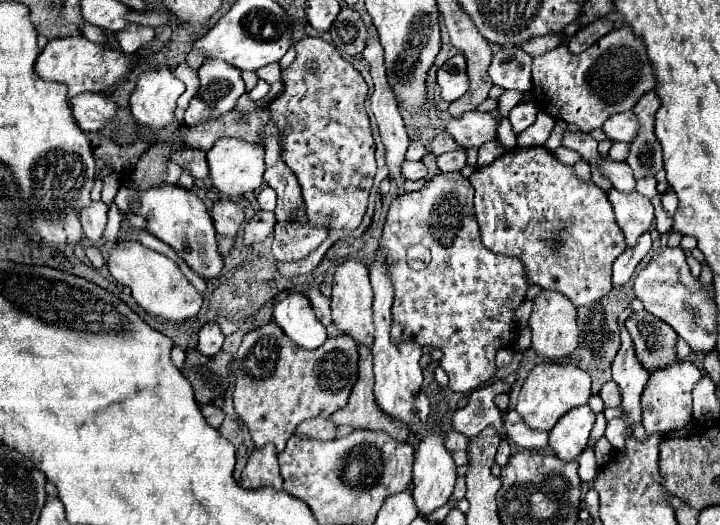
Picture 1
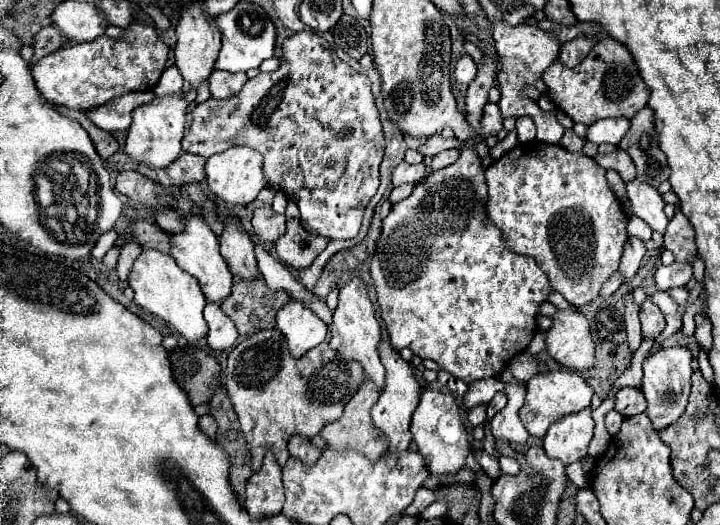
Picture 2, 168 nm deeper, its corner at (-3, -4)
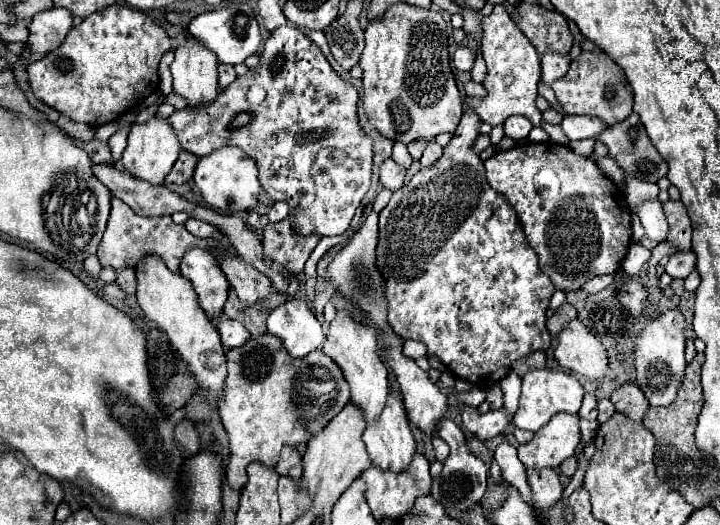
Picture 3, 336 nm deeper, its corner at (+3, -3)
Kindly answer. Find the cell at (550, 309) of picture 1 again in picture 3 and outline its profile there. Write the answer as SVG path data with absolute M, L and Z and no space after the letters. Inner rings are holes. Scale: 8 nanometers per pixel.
M573 319L569 327L559 333L555 359L563 369L583 375L591 381L603 379L609 373L607 349L579 319Z

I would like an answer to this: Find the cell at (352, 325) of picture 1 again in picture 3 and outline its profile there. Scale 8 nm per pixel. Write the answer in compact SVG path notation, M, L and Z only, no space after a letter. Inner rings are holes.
M339 311L333 323L329 325L323 351L341 367L351 387L351 403L363 411L365 423L371 425L373 421L377 421L389 395L389 373L377 355L377 331L369 325L353 321L345 311Z

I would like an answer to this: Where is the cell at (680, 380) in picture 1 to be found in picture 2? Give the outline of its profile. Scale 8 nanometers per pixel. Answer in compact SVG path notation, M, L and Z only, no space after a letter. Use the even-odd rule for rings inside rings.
M683 346L671 348L671 350L659 350L653 356L649 356L643 364L643 384L641 390L647 400L647 410L645 414L649 416L651 424L655 430L663 430L671 424L677 422L677 418L683 414L691 390L691 352Z

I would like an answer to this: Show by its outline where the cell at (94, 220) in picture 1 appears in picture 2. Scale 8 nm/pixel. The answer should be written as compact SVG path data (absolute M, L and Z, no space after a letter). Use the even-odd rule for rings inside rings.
M115 230L105 232L105 234L97 240L97 244L95 244L95 248L93 248L91 254L93 254L97 260L101 260L101 258L105 256L105 252L115 244L115 238L117 238L117 232L115 232Z

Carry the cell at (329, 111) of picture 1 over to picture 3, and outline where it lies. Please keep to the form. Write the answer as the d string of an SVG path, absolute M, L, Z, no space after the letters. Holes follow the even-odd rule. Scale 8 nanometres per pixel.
M281 25L281 27L277 27L277 29L269 35L269 39L265 41L265 47L263 47L263 51L261 51L261 55L259 55L259 65L257 65L257 67L251 67L243 77L237 77L237 79L235 79L227 89L223 89L217 97L219 97L219 99L215 99L215 101L213 101L211 105L207 105L207 107L195 107L195 109L189 109L189 107L187 107L187 109L175 111L175 113L169 117L169 125L173 127L173 131L175 131L177 139L179 139L179 145L181 145L185 151L189 151L189 153L193 153L193 155L197 155L197 157L205 157L205 155L209 155L211 151L221 149L223 145L235 145L235 147L243 149L243 151L257 163L257 167L259 167L259 181L261 181L263 189L269 193L269 197L271 197L273 201L285 201L285 203L289 203L289 221L291 221L291 227L293 227L299 235L311 235L311 233L315 233L315 235L341 235L341 233L349 227L349 223L351 223L351 219L353 219L353 215L355 215L355 209L359 207L363 195L365 195L367 189L371 187L373 141L371 141L371 137L369 137L367 133L363 133L363 129L359 127L359 121L357 121L357 99L359 99L359 95L357 95L355 87L353 87L351 83L343 81L343 79L331 69L329 61L327 61L325 55L321 53L321 49L319 49L311 39L307 39L295 25Z

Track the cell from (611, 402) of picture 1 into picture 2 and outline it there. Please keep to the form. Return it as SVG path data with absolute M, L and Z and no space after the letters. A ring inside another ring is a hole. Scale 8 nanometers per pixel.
M621 388L615 396L615 410L625 418L641 414L645 408L647 402L643 400L643 392L639 388Z

